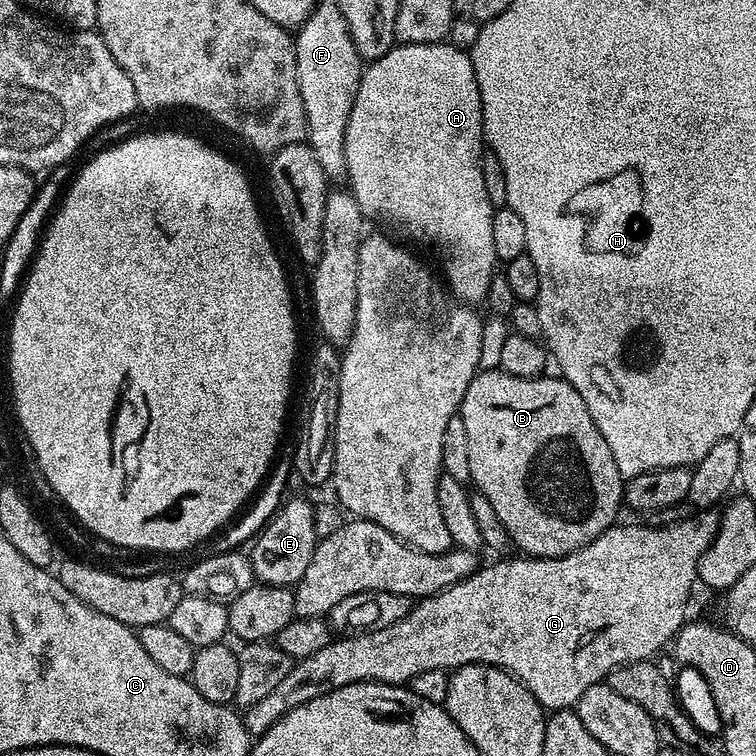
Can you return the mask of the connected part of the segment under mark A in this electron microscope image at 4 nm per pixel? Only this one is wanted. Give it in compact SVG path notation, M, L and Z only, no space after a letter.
M447 42L438 44L397 43L389 52L382 54L382 58L371 61L361 71L358 94L354 98L354 110L350 110L350 122L346 122L347 187L369 221L370 219L377 220L378 223L393 228L397 232L395 235L401 241L413 240L416 244L425 244L426 247L433 248L440 255L441 262L444 263L442 276L446 281L447 291L451 292L457 300L469 306L480 306L485 303L487 288L493 276L498 272L490 223L494 206L490 198L486 198L486 185L482 183L482 166L480 165L480 157L485 155L485 152L484 103L478 90L478 78L474 74L472 57L465 49L455 48L453 44Z

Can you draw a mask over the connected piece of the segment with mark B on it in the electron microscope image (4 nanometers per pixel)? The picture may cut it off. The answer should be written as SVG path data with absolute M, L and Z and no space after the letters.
M493 370L493 372L477 371L476 376L470 382L466 394L460 403L458 415L465 426L467 437L467 453L470 462L471 483L475 491L486 494L490 501L490 506L494 506L494 514L498 514L498 522L506 528L510 534L513 545L517 549L521 548L523 555L528 558L538 560L549 560L565 556L571 552L577 552L582 546L594 542L608 528L617 523L616 515L622 509L624 499L625 477L620 475L618 462L614 462L614 454L610 454L610 446L606 446L606 439L602 436L602 431L594 424L594 418L590 418L590 413L586 408L586 403L582 400L581 394L578 394L574 386L559 375L545 374L530 378L514 378L510 374Z

